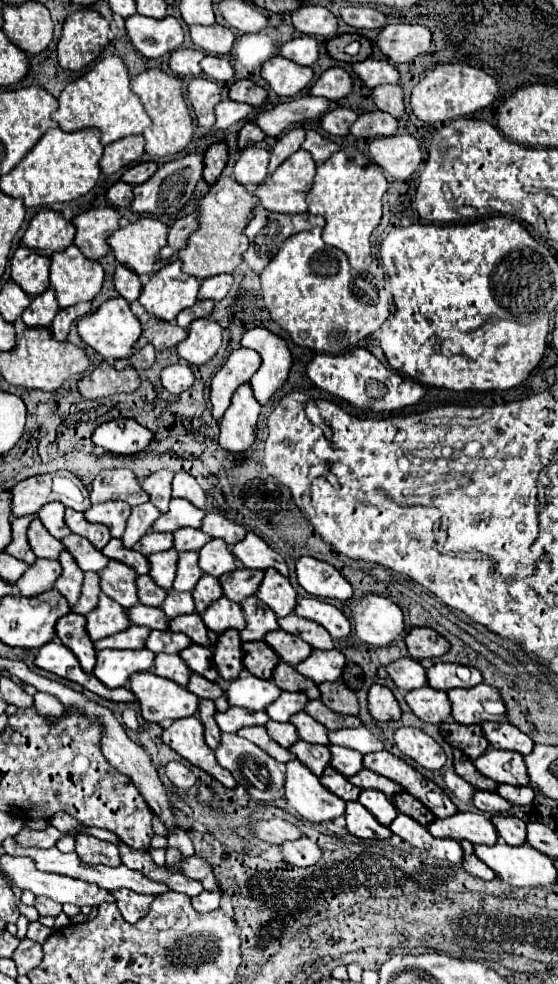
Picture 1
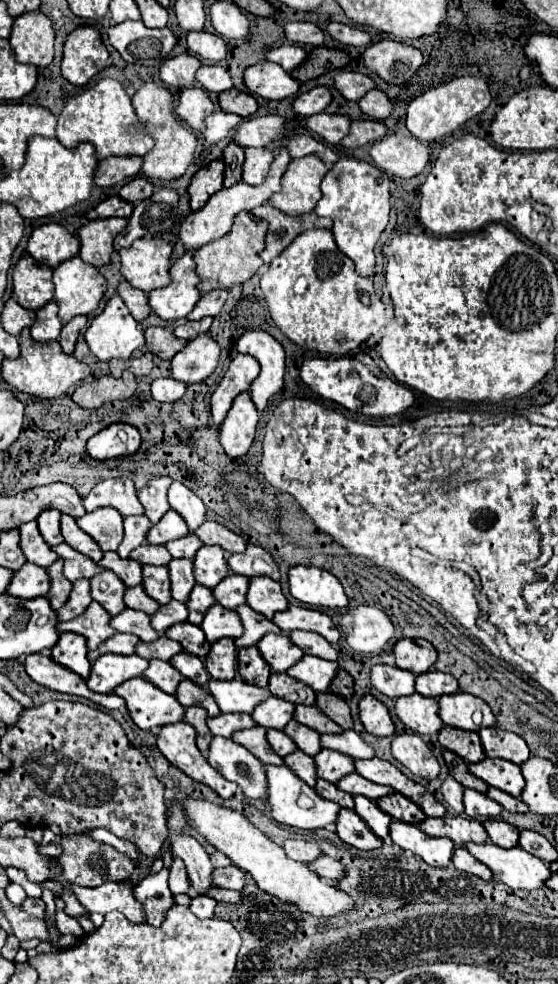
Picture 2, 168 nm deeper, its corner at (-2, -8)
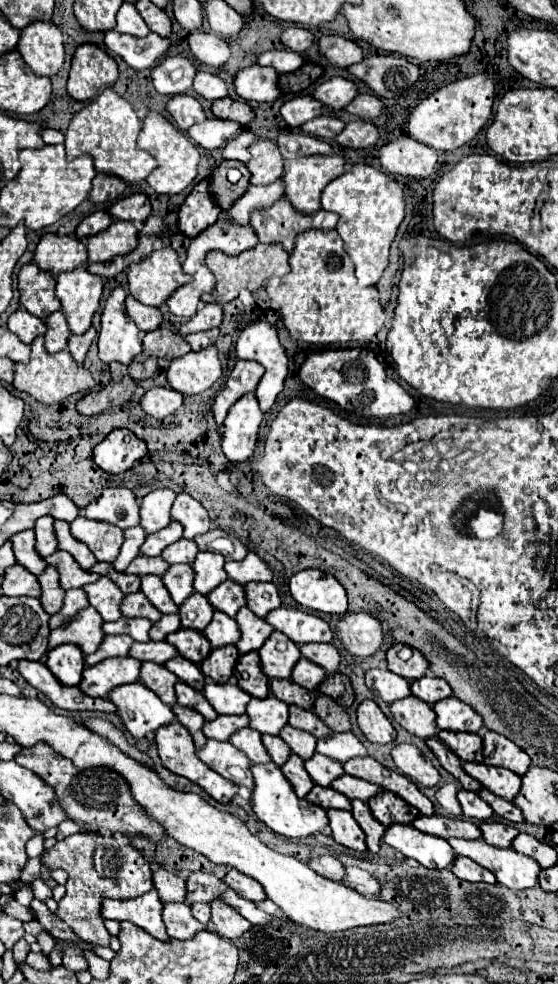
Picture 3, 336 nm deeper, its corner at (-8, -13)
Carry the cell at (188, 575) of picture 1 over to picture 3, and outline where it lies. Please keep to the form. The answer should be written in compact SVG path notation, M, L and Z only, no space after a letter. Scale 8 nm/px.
M175 564L165 572L163 584L175 604L183 604L193 594L193 578L195 572L191 564Z

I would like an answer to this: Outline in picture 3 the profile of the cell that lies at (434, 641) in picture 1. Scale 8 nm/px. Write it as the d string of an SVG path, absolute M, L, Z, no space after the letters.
M393 644L389 650L387 650L387 664L389 664L389 670L407 678L407 680L417 680L417 678L423 678L427 668L429 668L429 662L425 660L425 656L419 652L419 650L413 650L413 656L409 660L401 660L399 658L399 650L403 648L403 644Z

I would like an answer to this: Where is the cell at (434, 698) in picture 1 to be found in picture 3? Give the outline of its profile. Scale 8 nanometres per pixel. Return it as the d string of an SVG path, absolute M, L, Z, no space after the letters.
M415 696L397 700L391 704L391 714L393 718L413 736L419 736L421 740L429 740L437 736L437 722L435 722L435 712L429 704L423 700L417 700Z

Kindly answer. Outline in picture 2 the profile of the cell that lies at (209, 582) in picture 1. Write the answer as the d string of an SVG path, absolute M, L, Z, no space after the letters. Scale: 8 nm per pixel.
M195 585L193 591L191 591L191 595L189 595L189 599L187 599L187 603L185 603L187 609L189 609L189 617L187 617L187 619L189 619L193 625L201 625L207 609L209 609L213 603L215 603L215 597L213 597L211 589L207 589L207 587L203 587L203 585Z

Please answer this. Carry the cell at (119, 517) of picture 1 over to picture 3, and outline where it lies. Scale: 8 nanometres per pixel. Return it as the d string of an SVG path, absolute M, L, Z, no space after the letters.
M79 516L71 522L71 532L77 540L89 546L89 550L95 554L99 562L113 562L117 558L123 540L121 528Z

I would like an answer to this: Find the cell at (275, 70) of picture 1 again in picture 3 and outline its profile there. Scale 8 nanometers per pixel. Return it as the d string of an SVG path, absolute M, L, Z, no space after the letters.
M259 64L243 68L235 76L235 90L243 100L255 102L275 102L281 98L281 88L277 86L279 72L273 68L263 68Z

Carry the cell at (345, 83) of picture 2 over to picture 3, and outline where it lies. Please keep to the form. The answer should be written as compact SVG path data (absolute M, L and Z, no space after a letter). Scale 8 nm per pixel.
M337 76L337 78L331 78L323 84L319 84L315 88L313 96L317 100L321 100L323 104L339 110L339 108L345 108L349 102L353 102L355 96L359 96L359 86L353 80Z

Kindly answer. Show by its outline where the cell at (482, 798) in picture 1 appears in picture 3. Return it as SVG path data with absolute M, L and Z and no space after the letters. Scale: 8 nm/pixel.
M461 790L457 794L457 800L463 808L463 816L465 818L471 818L471 820L489 820L493 816L493 808L489 808L489 804L485 804L475 792L469 792L469 790Z

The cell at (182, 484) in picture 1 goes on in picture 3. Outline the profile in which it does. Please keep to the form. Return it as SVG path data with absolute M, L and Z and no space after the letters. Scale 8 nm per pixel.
M187 492L177 494L173 508L171 508L173 520L183 524L183 538L195 538L197 534L205 534L211 530L211 520L207 510L203 508L201 502L197 502L193 496Z

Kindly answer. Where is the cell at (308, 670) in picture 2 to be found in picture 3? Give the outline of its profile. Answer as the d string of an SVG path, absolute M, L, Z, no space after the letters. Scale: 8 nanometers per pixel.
M301 658L301 660L295 664L295 668L293 668L291 680L297 682L299 686L303 686L303 688L315 692L315 690L319 688L321 680L325 680L325 676L327 676L327 672L325 672L321 666L317 666L315 662L311 662L311 660L307 660L307 658Z

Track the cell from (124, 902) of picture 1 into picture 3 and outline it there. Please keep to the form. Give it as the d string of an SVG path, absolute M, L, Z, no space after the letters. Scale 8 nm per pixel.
M163 902L163 922L167 934L177 940L189 940L195 936L195 932L207 928L193 918L191 908L183 902Z

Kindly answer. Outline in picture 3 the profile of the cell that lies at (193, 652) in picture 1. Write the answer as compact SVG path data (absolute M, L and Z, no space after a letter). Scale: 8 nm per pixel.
M175 656L171 658L167 664L165 664L181 682L197 688L197 690L203 690L205 688L205 676L201 672L201 668L197 664L193 664L191 660L185 660L183 656Z

